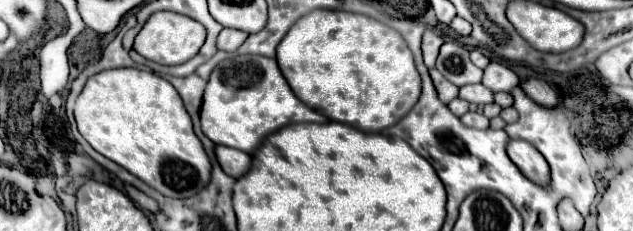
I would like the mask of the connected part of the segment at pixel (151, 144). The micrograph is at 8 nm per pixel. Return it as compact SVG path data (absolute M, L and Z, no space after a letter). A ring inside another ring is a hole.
M120 67L92 75L76 99L74 117L80 135L92 145L92 149L118 163L166 197L192 197L198 193L198 189L202 189L202 185L206 185L206 181L210 181L210 161L200 139L192 131L190 115L186 113L178 91L152 71Z

